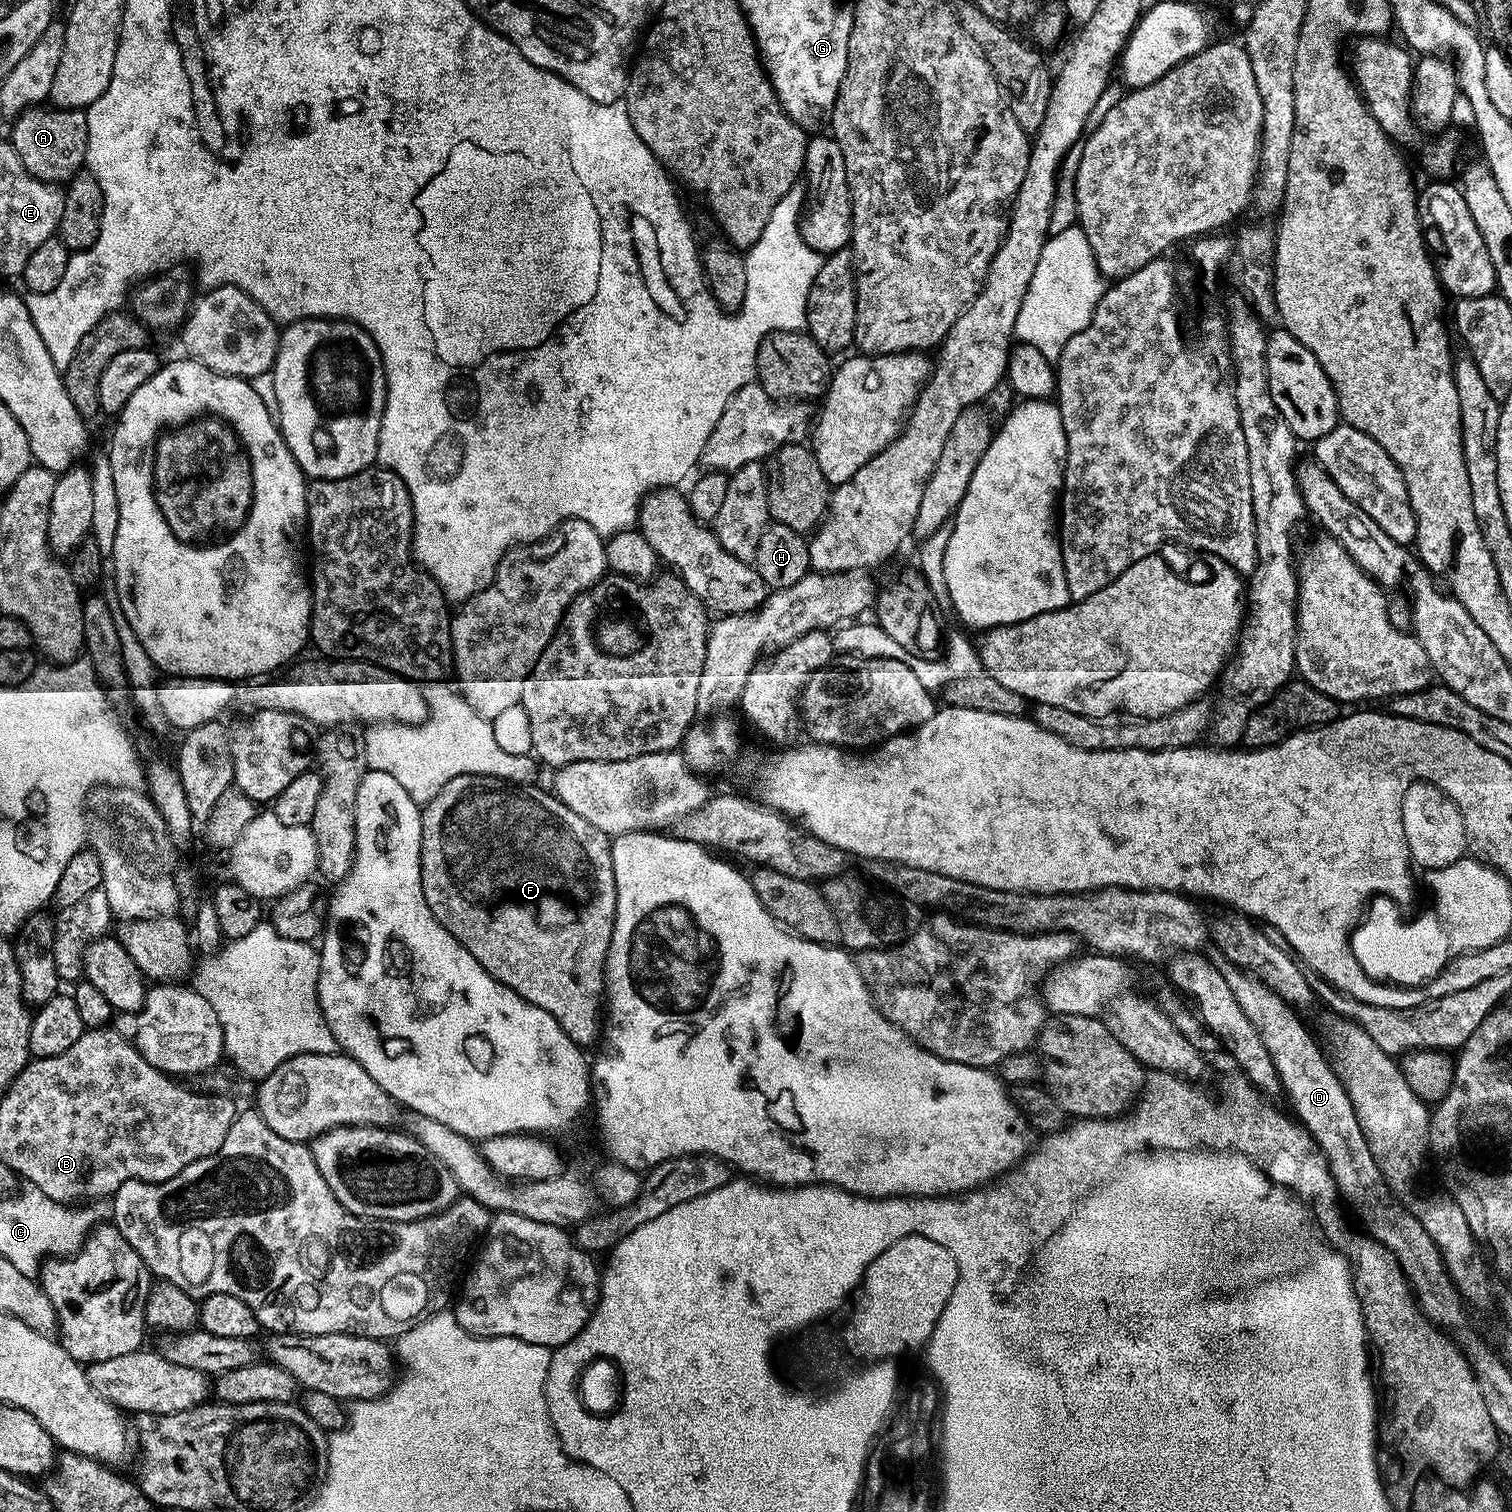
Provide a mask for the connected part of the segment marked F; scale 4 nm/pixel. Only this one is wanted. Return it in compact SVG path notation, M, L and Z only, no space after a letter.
M462 774L458 778L450 778L430 802L423 805L420 814L420 877L422 878L422 894L438 922L478 958L478 962L498 982L510 986L526 1002L546 1010L546 1014L554 1014L558 1026L566 1030L566 1034L574 1043L581 1046L595 1045L602 1036L602 1005L606 1000L604 987L604 971L608 962L610 938L614 934L614 918L616 917L616 883L614 882L614 866L612 865L612 846L610 837L598 826L590 826L586 818L574 814L570 806L566 806L551 791L543 792L532 784L510 784L497 776L475 776Z

